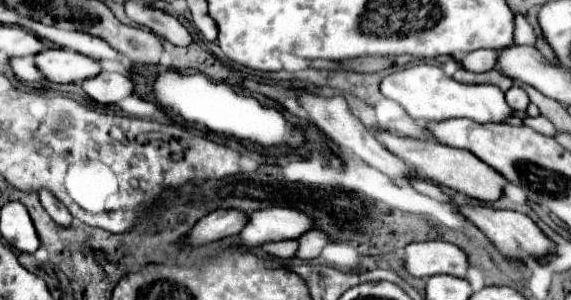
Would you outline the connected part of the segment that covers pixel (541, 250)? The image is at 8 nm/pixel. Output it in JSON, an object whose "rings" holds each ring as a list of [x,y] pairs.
{"rings":[[[456,205],[456,211],[460,211],[468,221],[472,221],[490,241],[492,245],[500,251],[502,257],[510,261],[522,261],[528,257],[534,257],[536,261],[546,259],[552,255],[554,243],[540,231],[540,227],[526,215],[516,213],[516,211],[496,211],[490,207],[476,207],[476,205]]]}

